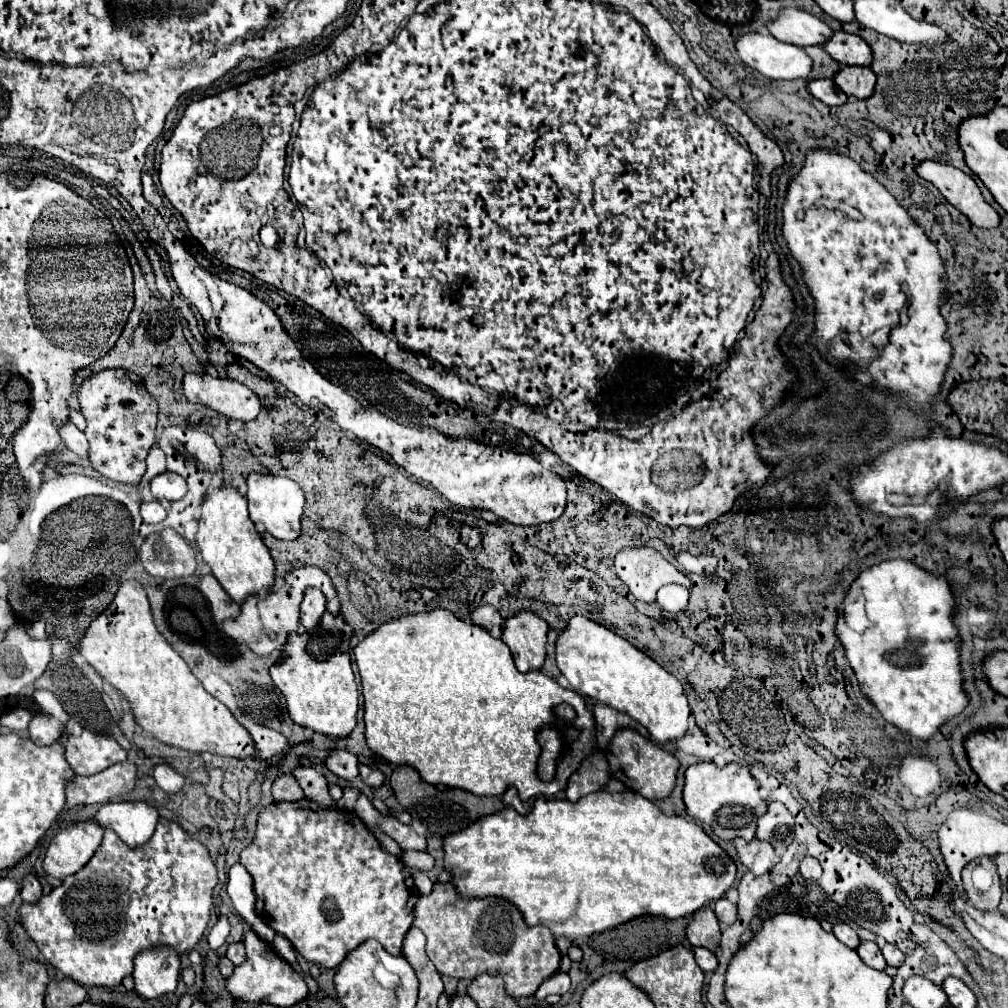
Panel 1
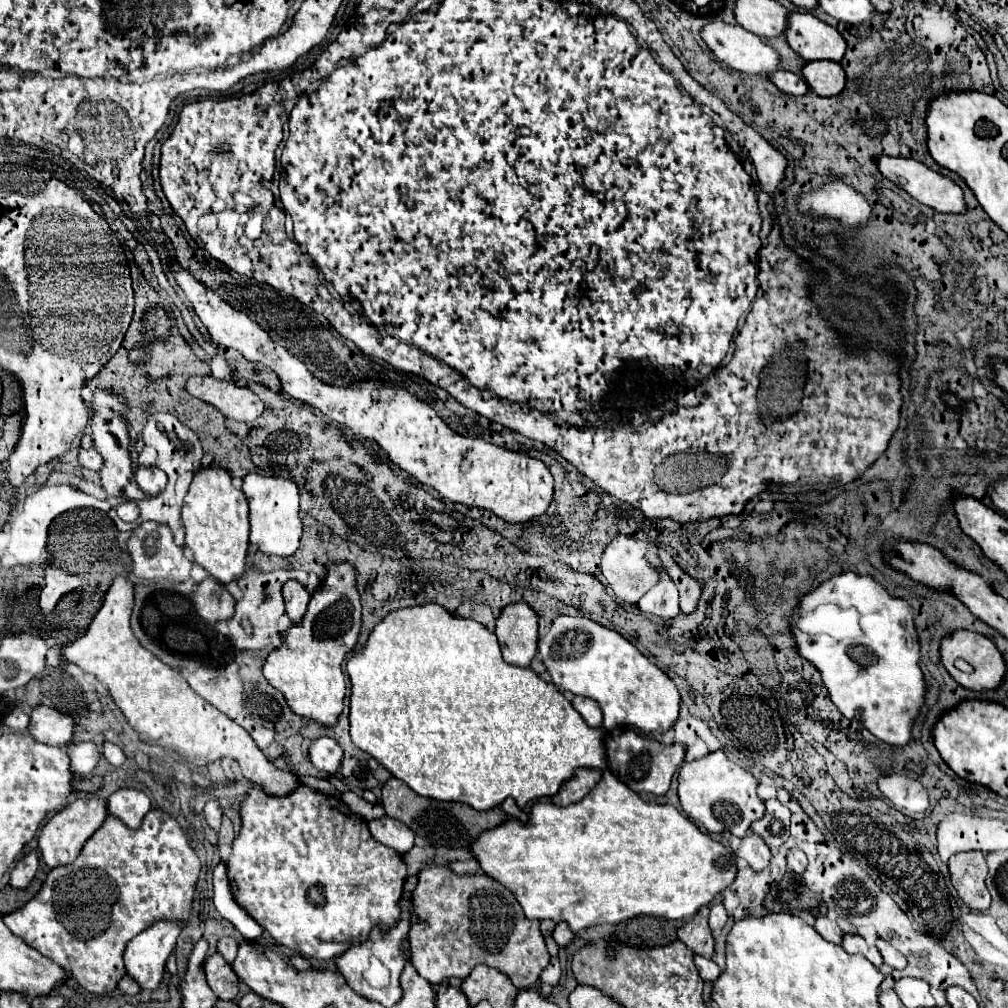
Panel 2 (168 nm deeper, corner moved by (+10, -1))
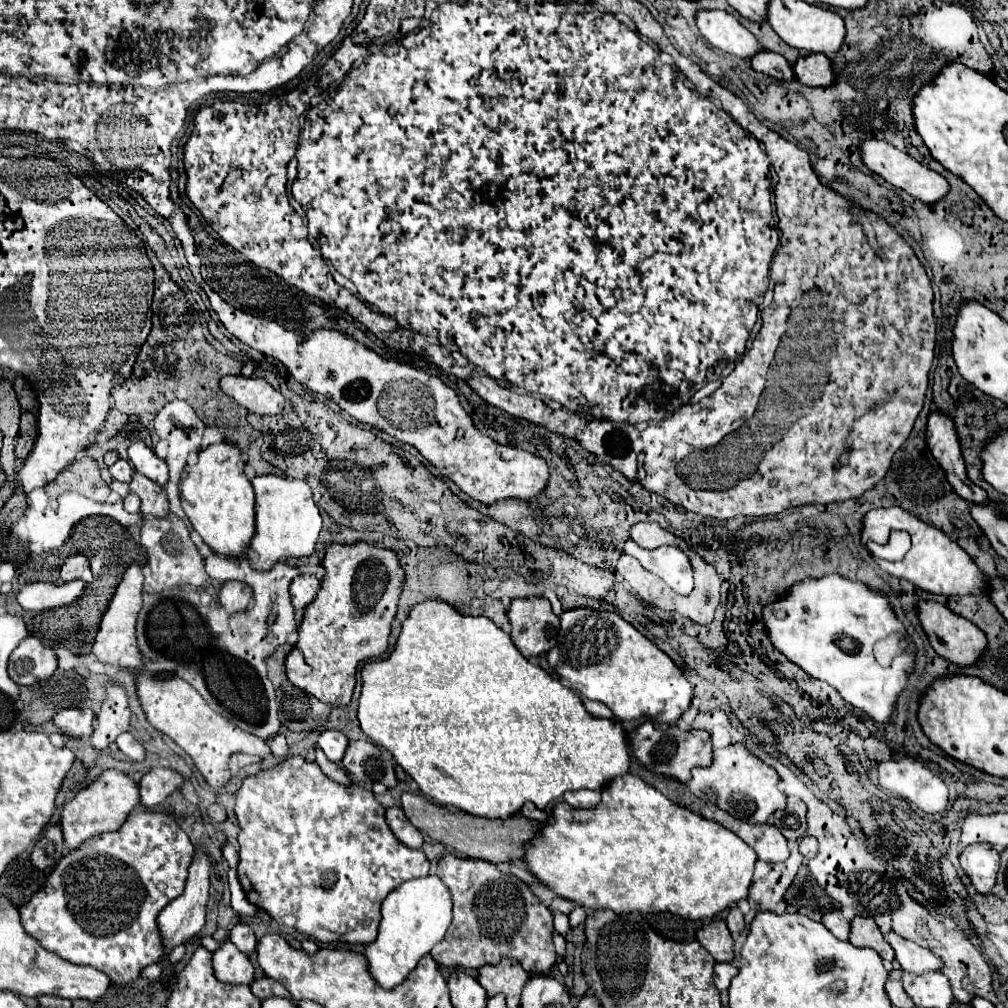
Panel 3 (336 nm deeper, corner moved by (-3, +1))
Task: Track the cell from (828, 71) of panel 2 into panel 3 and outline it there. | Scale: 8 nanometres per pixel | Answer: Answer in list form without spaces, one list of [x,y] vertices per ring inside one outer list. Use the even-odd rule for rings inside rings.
[[[810,53],[806,57],[798,57],[794,63],[796,81],[808,87],[828,87],[834,83],[832,63],[822,53]]]

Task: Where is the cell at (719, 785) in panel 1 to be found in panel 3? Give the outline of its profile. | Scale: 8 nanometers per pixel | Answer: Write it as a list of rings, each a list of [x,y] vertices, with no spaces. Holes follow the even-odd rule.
[[[734,743],[724,749],[714,751],[714,763],[710,767],[696,767],[692,779],[686,781],[686,789],[696,797],[706,799],[704,789],[710,787],[716,793],[716,803],[724,811],[730,811],[736,819],[746,819],[750,823],[766,823],[772,813],[786,807],[786,795],[778,789],[778,773],[772,765],[766,765],[756,755],[752,755],[744,743]]]

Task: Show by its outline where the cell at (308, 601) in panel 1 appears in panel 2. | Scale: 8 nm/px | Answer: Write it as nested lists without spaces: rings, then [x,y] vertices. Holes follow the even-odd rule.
[[[287,581],[283,585],[283,599],[285,599],[285,613],[289,615],[291,623],[301,621],[301,617],[307,611],[307,603],[311,599],[307,589],[297,581]]]

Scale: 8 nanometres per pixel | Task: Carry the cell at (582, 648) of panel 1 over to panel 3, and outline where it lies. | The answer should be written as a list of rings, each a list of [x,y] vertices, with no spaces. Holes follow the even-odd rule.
[[[576,607],[576,609],[564,611],[560,615],[560,621],[562,621],[562,627],[558,633],[558,643],[548,653],[550,667],[574,691],[582,693],[588,699],[602,701],[604,705],[608,705],[618,721],[652,719],[658,723],[676,723],[680,715],[690,707],[692,685],[688,683],[684,673],[664,651],[660,651],[650,639],[646,639],[640,631],[636,631],[618,613],[598,611],[590,607]]]

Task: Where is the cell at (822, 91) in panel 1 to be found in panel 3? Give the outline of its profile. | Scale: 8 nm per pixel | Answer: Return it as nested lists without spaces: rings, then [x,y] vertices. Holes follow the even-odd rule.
[[[758,51],[756,55],[752,55],[750,59],[750,65],[754,71],[758,73],[764,73],[764,75],[770,75],[774,79],[794,79],[794,73],[792,73],[792,67],[790,63],[778,55],[778,53],[772,53],[772,51]]]

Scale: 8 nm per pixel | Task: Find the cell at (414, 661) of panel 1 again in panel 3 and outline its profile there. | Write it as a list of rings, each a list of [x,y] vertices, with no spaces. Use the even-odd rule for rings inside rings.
[[[442,601],[418,603],[402,625],[402,633],[398,637],[394,653],[390,653],[388,659],[370,661],[364,665],[362,693],[358,703],[358,721],[366,737],[372,739],[372,743],[388,749],[394,755],[396,763],[418,783],[422,793],[426,793],[436,803],[454,805],[470,815],[478,815],[486,819],[508,819],[510,815],[518,813],[526,801],[532,801],[538,809],[544,809],[550,801],[562,797],[566,791],[578,791],[578,789],[602,791],[614,777],[626,775],[630,765],[624,729],[616,719],[592,717],[572,689],[564,687],[558,679],[552,679],[538,665],[528,663],[512,643],[510,635],[504,633],[500,627],[496,627],[490,619],[460,615],[458,611],[454,611],[454,607]]]

